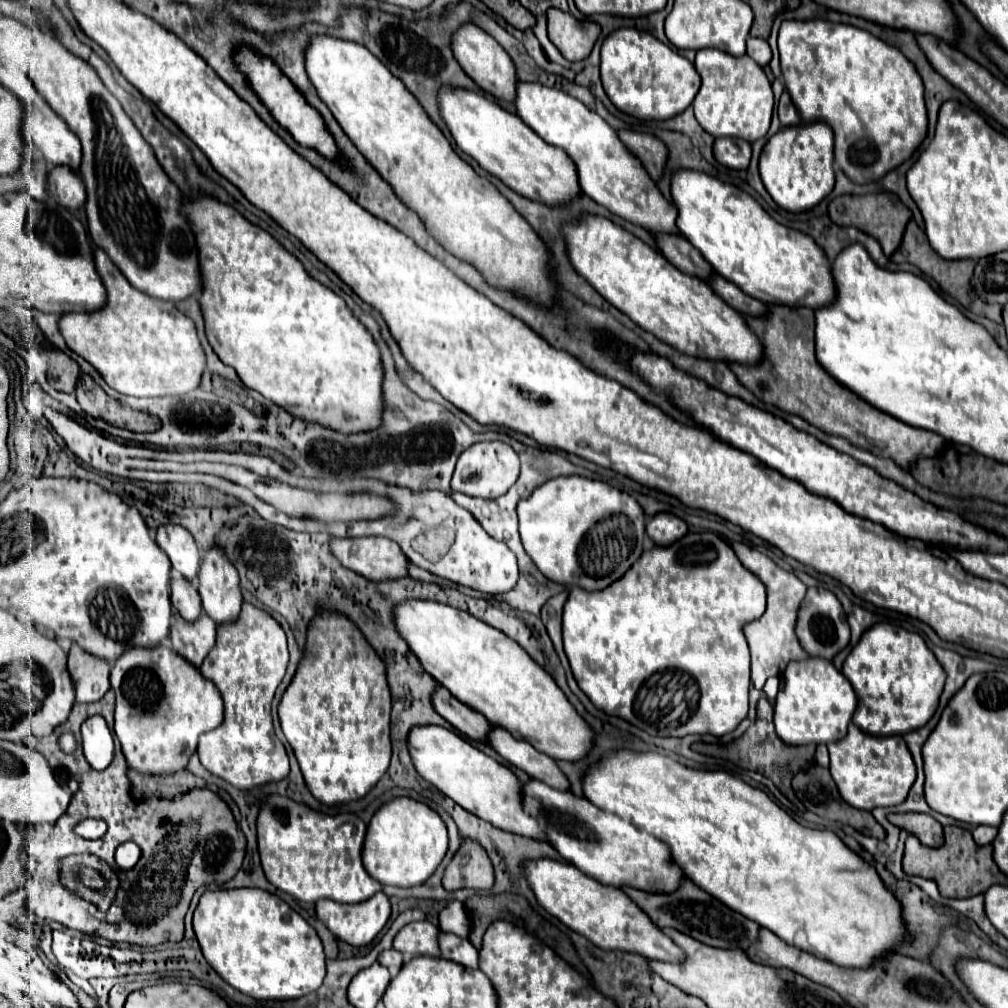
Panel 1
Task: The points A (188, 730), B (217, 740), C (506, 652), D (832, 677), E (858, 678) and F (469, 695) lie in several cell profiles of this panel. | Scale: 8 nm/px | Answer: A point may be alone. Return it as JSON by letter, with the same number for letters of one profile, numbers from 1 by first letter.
{"A":1,"B":2,"C":3,"D":4,"E":5,"F":3}

